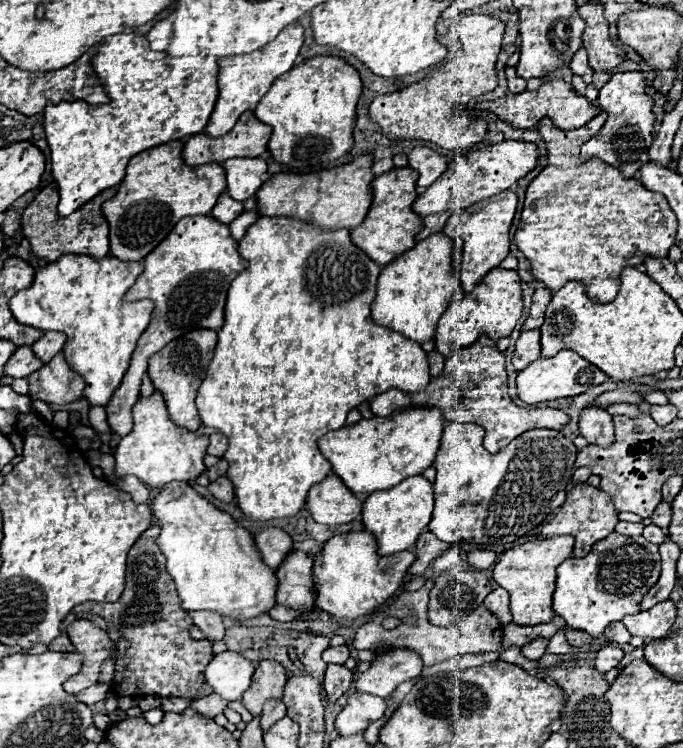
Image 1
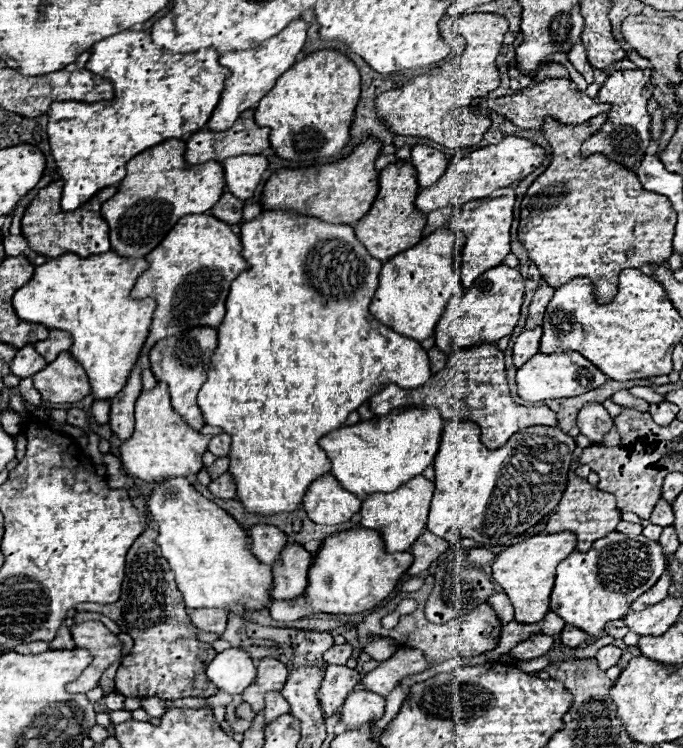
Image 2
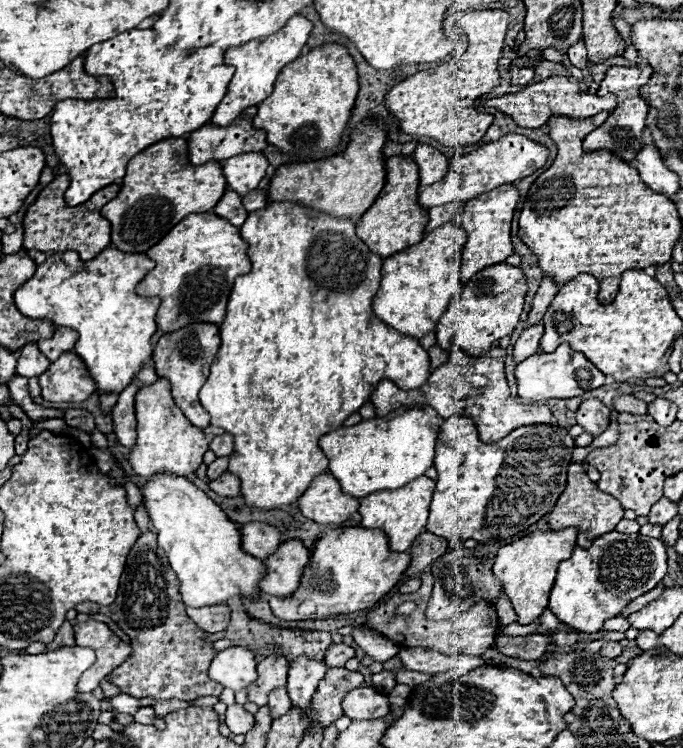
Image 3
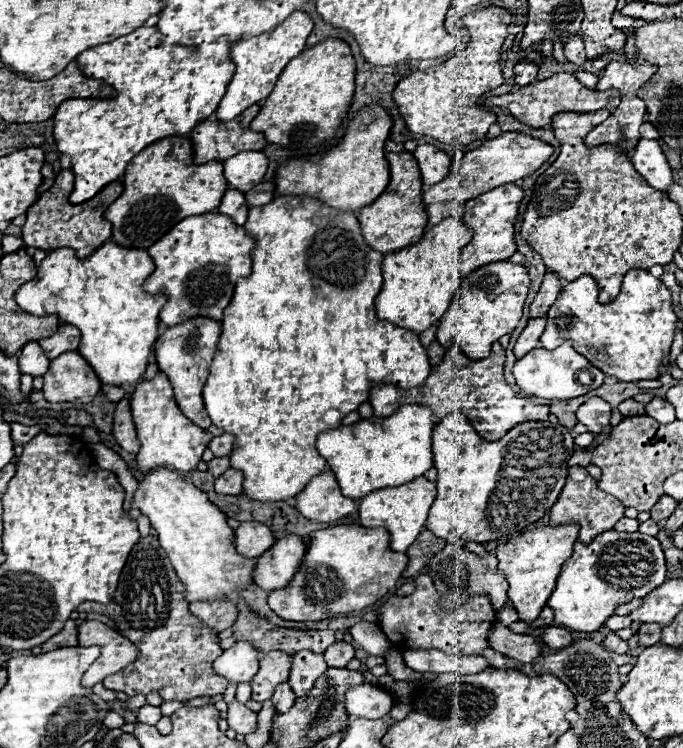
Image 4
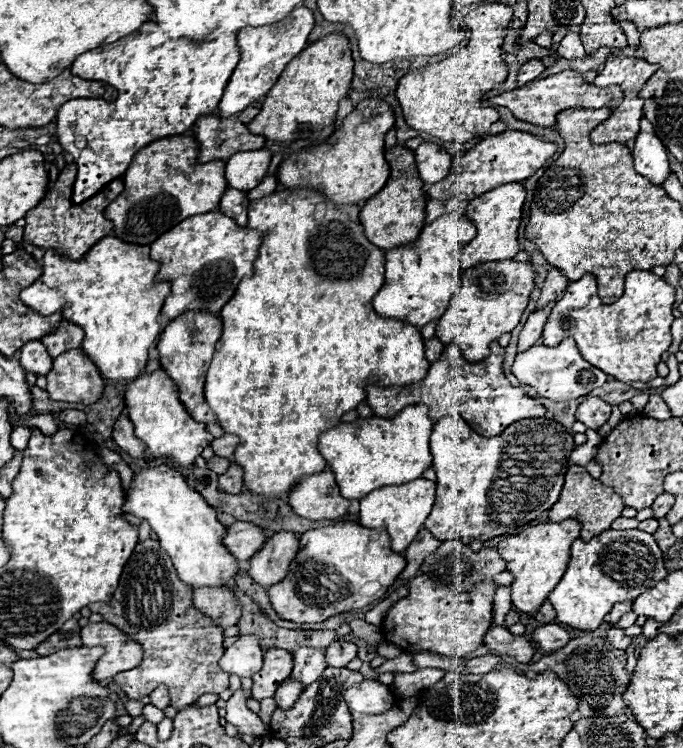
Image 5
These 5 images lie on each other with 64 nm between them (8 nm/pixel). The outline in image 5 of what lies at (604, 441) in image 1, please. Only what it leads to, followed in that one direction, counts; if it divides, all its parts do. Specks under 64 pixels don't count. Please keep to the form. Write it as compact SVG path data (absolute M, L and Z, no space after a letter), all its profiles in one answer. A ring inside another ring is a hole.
M588 398L586 402L582 402L576 410L576 420L582 422L584 426L592 428L592 430L598 430L602 424L608 422L610 418L610 412L612 412L612 406L600 398Z

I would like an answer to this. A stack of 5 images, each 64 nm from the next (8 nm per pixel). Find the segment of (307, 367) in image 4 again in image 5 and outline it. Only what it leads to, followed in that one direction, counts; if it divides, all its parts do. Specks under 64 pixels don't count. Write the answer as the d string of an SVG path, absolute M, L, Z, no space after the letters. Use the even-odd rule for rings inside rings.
M276 190L274 194L268 194L266 198L260 198L258 202L250 202L248 208L248 228L260 230L264 234L262 246L258 250L258 258L254 260L254 276L242 278L242 282L236 288L236 294L232 300L220 310L220 318L224 322L222 338L216 344L214 360L210 364L208 376L206 376L206 400L214 414L218 416L218 424L224 428L224 432L240 436L240 444L234 454L234 462L244 468L244 482L246 486L264 496L284 496L288 490L294 488L294 484L308 474L318 474L326 468L326 460L318 452L318 436L334 426L338 426L344 412L356 410L356 406L366 398L368 386L404 386L410 382L418 382L426 376L430 362L424 356L424 338L420 336L420 330L416 326L410 326L402 320L382 318L372 308L374 294L384 284L384 252L370 244L364 226L358 220L360 206L334 206L324 194L318 194L318 190Z

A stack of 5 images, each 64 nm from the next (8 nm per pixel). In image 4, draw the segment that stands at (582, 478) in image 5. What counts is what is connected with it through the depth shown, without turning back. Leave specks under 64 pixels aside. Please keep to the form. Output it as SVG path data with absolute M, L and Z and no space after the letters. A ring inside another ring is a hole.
M572 466L568 470L568 478L562 488L562 494L558 496L558 502L550 508L548 514L550 514L550 524L554 524L554 526L570 524L570 522L580 524L578 540L582 544L590 544L598 534L614 528L614 524L624 516L624 506L612 494L606 494L604 490L600 490L598 482L586 472L586 468Z

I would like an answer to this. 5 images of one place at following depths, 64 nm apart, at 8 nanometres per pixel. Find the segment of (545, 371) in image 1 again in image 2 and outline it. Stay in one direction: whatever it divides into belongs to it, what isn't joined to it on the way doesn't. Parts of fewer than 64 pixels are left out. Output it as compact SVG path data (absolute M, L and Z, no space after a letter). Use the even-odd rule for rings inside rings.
M556 350L554 354L536 354L516 372L518 396L526 402L542 402L552 398L572 398L584 392L590 392L606 382L606 374L602 374L592 362L588 362L582 354L574 350Z

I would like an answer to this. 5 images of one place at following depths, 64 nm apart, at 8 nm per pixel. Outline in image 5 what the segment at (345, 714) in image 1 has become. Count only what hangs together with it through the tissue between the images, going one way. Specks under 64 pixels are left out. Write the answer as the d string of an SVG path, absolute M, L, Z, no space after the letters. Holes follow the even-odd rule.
M362 680L344 694L352 712L360 714L382 714L396 704L396 696L390 686L382 686L378 680Z

